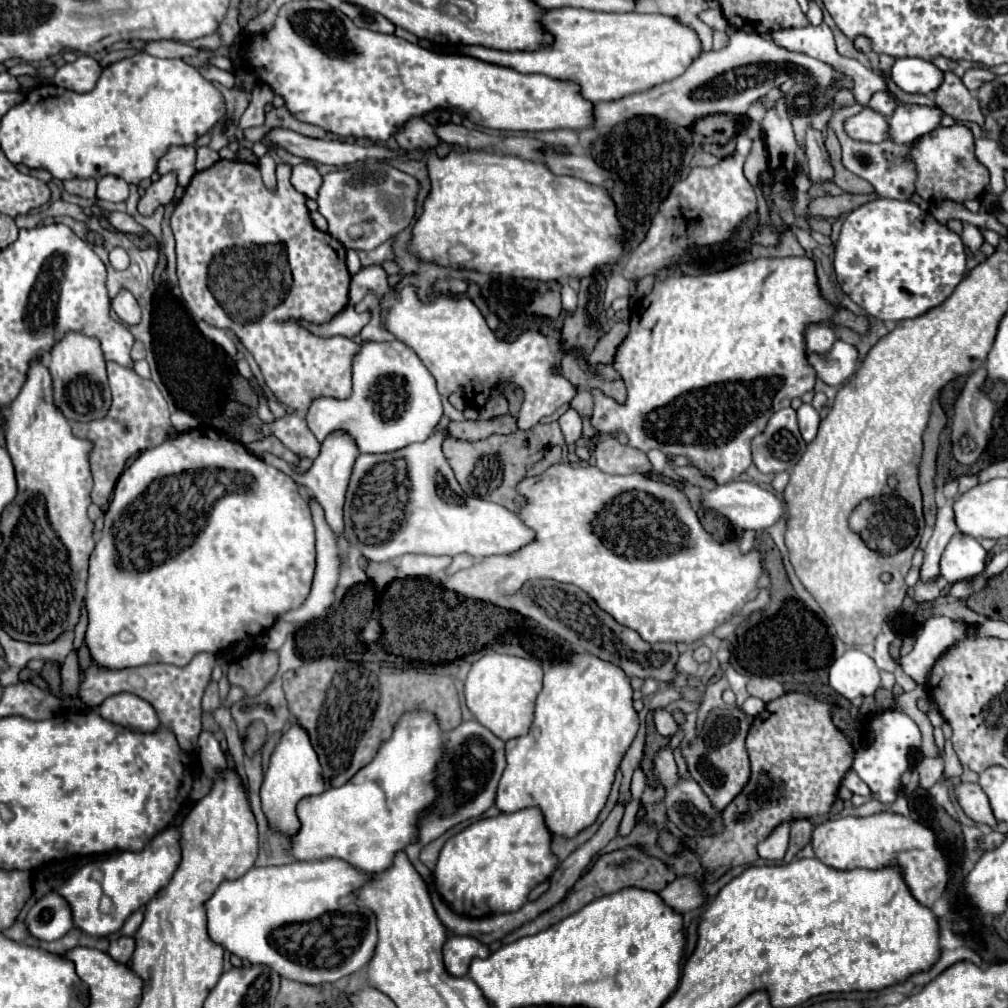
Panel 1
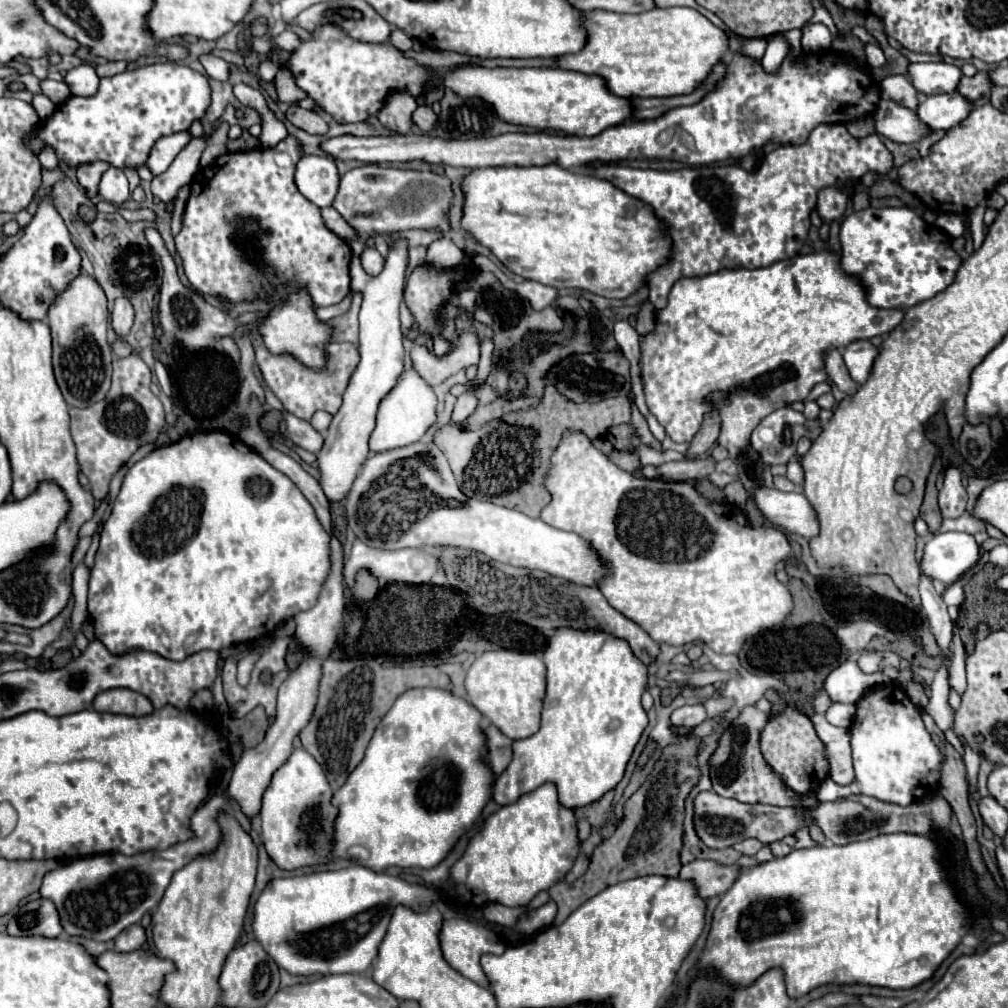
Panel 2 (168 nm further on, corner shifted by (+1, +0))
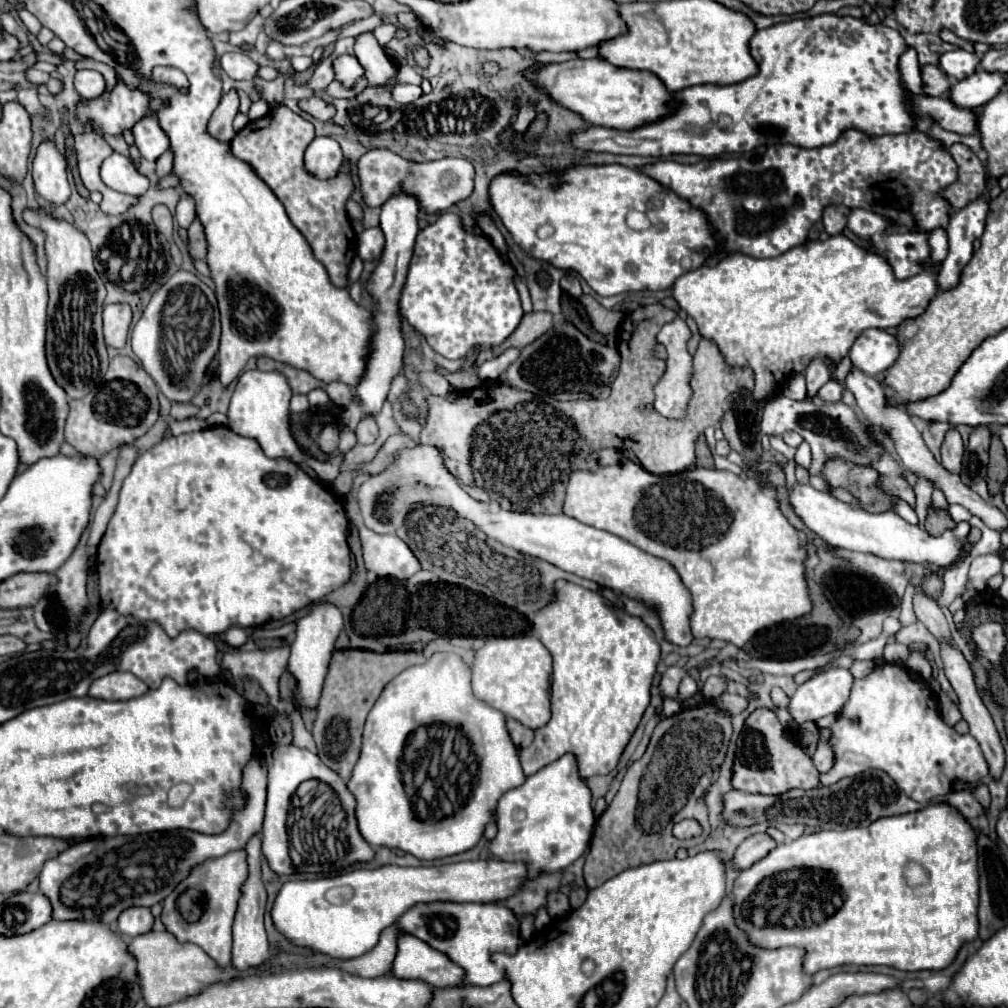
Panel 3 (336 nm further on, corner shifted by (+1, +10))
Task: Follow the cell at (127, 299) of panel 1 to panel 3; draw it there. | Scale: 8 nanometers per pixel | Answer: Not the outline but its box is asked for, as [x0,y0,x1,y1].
[103,303,131,347]

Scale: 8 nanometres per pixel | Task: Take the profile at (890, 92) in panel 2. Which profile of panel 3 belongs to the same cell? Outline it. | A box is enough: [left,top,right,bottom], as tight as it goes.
[921,65,951,97]

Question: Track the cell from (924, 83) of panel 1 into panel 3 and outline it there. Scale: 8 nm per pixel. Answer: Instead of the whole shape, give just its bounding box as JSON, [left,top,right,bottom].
[937,49,979,79]

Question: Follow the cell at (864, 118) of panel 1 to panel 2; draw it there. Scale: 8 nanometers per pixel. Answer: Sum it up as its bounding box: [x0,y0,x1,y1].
[873,101,933,143]

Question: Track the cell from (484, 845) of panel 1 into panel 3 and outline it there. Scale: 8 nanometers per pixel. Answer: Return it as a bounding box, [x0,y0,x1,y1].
[489,755,595,877]

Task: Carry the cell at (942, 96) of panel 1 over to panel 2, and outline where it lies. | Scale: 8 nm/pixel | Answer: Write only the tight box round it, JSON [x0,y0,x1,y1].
[959,71,993,101]

